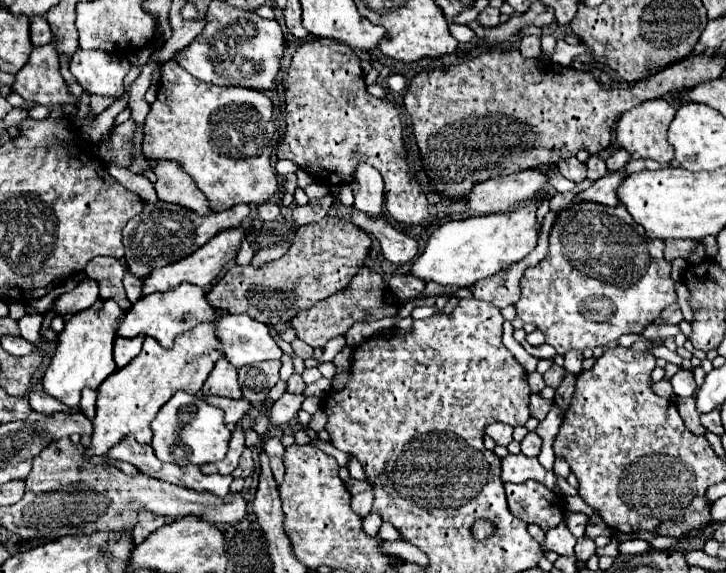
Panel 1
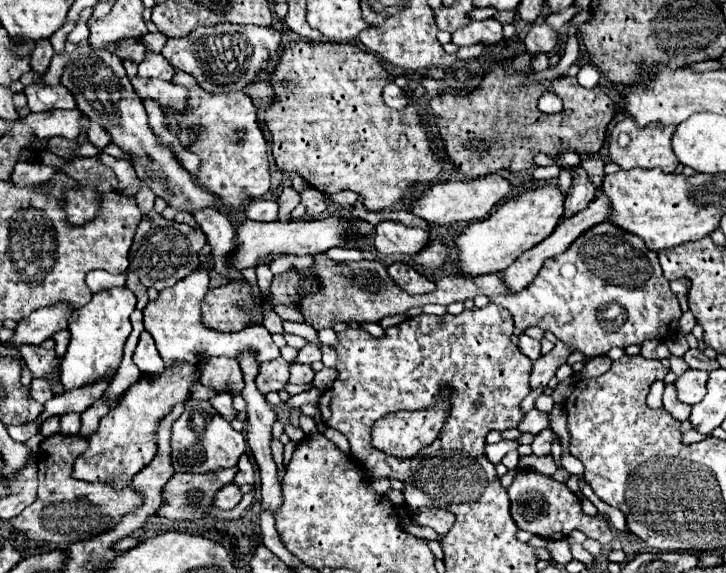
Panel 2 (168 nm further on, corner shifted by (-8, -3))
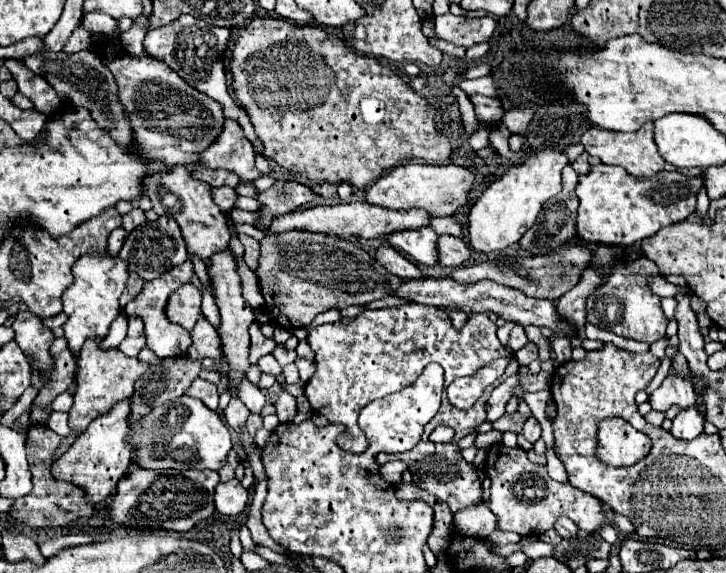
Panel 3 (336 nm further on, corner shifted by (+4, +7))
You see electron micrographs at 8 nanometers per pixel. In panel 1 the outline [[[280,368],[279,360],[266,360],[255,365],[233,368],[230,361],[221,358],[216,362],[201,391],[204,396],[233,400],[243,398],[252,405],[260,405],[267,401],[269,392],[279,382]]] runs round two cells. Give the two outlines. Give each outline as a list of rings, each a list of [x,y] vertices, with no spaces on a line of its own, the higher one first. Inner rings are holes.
[[[225,358],[216,362],[210,376],[202,386],[204,396],[225,397],[233,400],[242,398],[238,379],[239,368],[233,368],[232,363]]]
[[[266,360],[255,365],[241,366],[238,379],[242,398],[252,405],[266,402],[269,392],[279,382],[280,368],[279,360]]]

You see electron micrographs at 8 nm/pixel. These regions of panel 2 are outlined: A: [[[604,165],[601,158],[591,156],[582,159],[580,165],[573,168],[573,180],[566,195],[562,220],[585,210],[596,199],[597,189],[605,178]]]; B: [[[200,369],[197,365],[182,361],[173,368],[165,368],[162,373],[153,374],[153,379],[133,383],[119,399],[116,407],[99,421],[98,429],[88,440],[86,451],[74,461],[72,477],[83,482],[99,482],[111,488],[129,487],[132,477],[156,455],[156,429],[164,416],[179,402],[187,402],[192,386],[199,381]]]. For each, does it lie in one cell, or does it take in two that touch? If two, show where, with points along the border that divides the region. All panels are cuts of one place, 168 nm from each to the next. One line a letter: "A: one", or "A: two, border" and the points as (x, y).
A: two, border (579, 166), (588, 177), (597, 188)
B: one

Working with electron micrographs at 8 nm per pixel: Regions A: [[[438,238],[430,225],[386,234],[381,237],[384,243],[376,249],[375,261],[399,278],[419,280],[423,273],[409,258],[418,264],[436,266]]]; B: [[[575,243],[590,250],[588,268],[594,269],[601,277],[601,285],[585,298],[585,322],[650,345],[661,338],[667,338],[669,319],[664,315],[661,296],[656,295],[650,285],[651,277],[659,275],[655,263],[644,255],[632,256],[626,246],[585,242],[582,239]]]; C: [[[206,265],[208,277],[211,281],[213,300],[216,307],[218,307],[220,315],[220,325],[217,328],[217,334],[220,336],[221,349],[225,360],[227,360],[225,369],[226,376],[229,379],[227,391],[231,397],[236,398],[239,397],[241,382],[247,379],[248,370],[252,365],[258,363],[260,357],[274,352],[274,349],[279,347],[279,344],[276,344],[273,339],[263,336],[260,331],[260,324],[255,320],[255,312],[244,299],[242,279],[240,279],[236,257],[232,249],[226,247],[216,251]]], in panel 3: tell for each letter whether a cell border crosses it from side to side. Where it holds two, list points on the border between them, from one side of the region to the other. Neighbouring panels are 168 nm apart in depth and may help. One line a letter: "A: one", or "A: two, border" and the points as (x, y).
A: two, border (384, 242), (392, 245), (409, 257)
B: one
C: two, border (255, 321), (248, 329), (250, 338), (248, 358), (252, 364)

